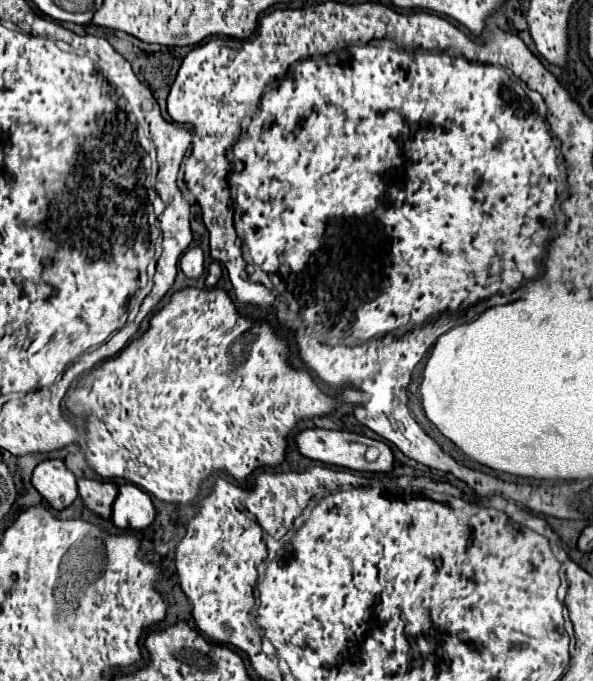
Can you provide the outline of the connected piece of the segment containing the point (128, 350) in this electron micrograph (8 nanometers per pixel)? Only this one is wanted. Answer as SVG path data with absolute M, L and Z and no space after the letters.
M183 289L175 293L153 319L149 331L141 337L129 343L129 347L123 348L123 351L117 357L111 357L103 363L94 367L89 373L80 376L72 384L65 402L66 409L74 416L81 417L86 423L87 433L87 463L97 471L101 477L109 479L125 479L131 481L133 485L143 487L145 491L153 493L161 501L171 501L171 503L189 503L197 497L199 483L211 475L211 471L227 469L231 477L237 481L243 481L261 465L277 465L283 461L283 453L287 447L287 435L289 431L297 425L299 419L305 417L321 417L329 413L335 407L335 399L327 397L311 379L311 375L303 369L291 369L287 365L287 343L279 341L273 329L265 321L249 321L241 317L229 299L229 295L223 289Z

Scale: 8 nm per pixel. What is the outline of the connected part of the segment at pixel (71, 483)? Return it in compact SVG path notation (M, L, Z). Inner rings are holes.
M61 459L41 461L31 481L53 509L65 509L77 497L77 477Z

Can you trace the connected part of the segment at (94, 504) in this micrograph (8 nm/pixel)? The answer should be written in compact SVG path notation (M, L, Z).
M83 477L83 479L79 479L79 495L91 511L109 519L111 505L117 497L117 485L113 481L99 481L99 479Z

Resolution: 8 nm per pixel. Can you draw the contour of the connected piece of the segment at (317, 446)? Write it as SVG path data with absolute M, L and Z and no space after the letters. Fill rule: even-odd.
M305 429L301 433L297 433L295 437L295 445L299 449L299 453L303 457L321 461L321 463L329 463L329 465L337 465L337 467L347 467L353 471L391 471L393 469L393 453L391 449L383 443L383 441L375 441L369 439L365 435L357 435L357 433L349 433L349 431L331 431L331 429ZM369 447L377 447L379 449L379 459L377 461L367 461L365 453Z

